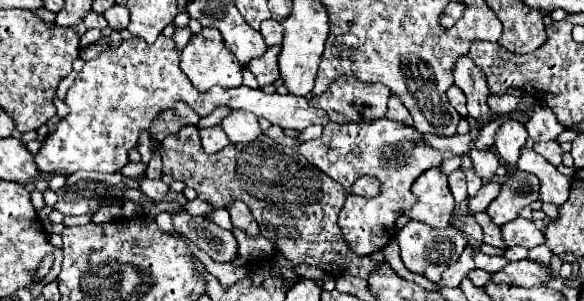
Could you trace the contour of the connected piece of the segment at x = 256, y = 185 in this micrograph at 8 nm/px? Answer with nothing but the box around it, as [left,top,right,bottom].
[160,126,384,278]

